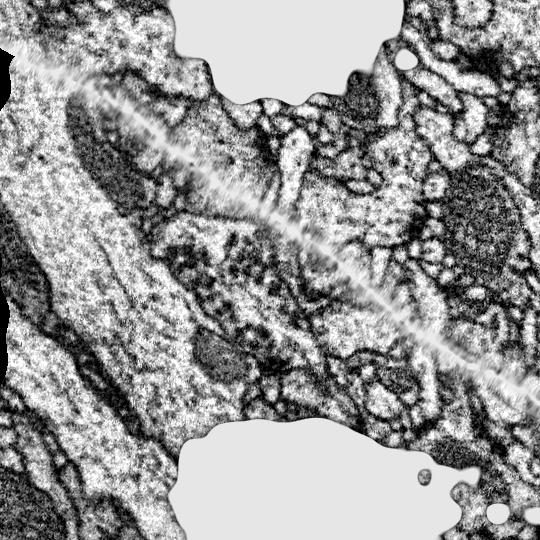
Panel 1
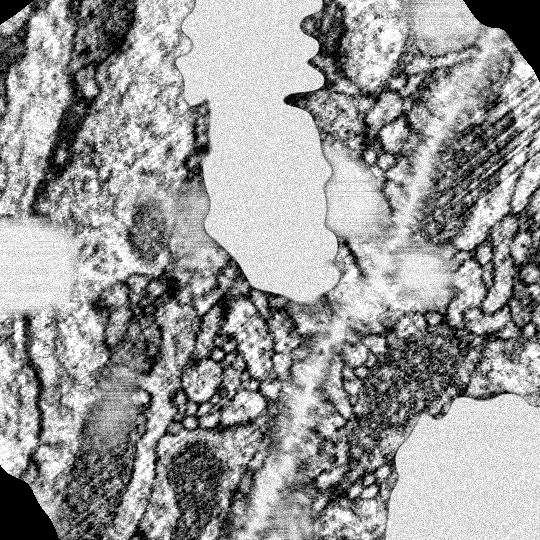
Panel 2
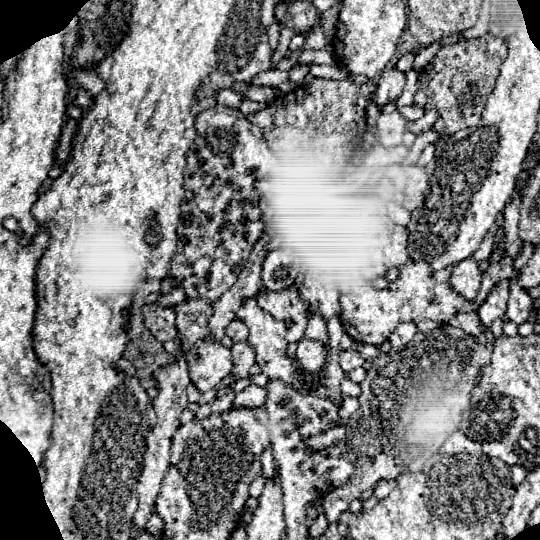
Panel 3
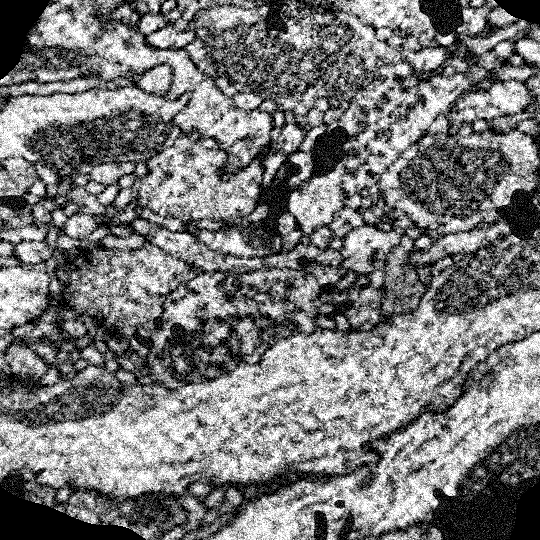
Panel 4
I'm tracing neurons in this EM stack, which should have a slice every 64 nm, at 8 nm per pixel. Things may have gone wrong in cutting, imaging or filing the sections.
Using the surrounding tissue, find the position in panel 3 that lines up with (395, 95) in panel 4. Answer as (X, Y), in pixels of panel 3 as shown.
(322, 466)

